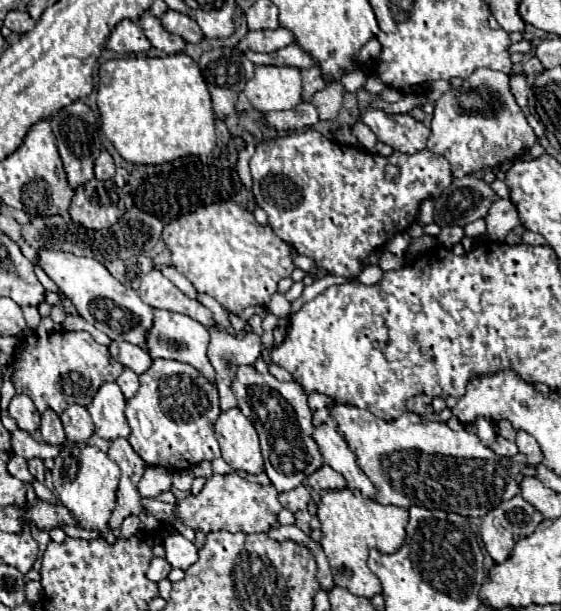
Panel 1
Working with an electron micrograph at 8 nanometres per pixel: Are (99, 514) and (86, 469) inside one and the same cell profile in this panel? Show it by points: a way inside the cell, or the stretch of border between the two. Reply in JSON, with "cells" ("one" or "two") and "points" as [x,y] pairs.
{"cells":"one","points":[[99,506]]}

